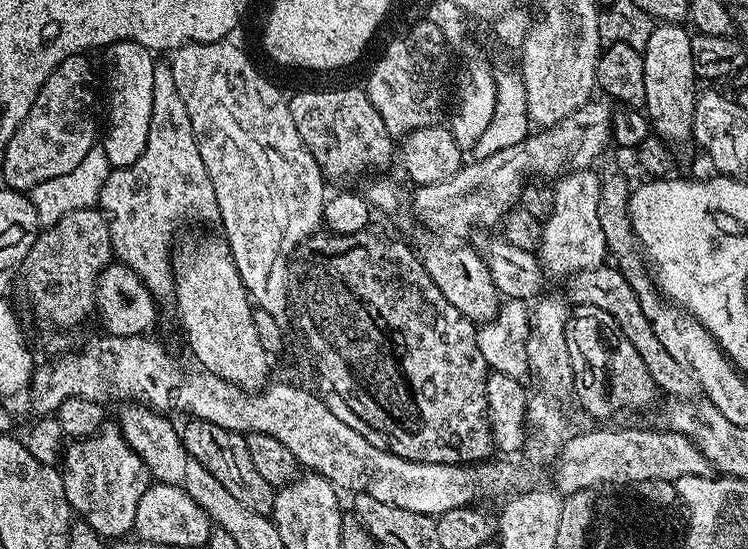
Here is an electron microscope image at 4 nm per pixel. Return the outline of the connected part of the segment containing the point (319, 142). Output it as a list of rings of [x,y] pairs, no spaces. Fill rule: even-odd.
[[[363,87],[300,92],[297,96],[289,95],[287,99],[298,134],[317,160],[325,181],[356,180],[359,176],[367,177],[387,169],[384,167],[392,160],[394,138],[386,130],[382,117],[378,110],[374,110]]]

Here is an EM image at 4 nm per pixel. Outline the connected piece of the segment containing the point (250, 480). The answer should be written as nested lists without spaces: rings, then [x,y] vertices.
[[[192,418],[187,423],[182,428],[182,435],[188,453],[202,462],[202,466],[206,466],[206,470],[210,470],[210,474],[214,474],[214,478],[218,478],[218,482],[222,482],[222,486],[242,502],[242,506],[250,506],[250,510],[255,512],[271,513],[276,497],[274,486],[254,470],[254,458],[250,458],[250,450],[246,450],[244,436],[222,426],[214,426],[214,422]]]

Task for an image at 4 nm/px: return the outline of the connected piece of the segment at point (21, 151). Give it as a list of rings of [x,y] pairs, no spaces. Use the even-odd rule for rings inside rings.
[[[87,55],[71,56],[66,58],[53,72],[50,78],[38,90],[38,98],[34,98],[34,106],[22,118],[18,130],[10,138],[6,146],[6,158],[2,162],[4,168],[4,180],[13,192],[31,193],[34,186],[42,182],[50,182],[50,178],[58,178],[62,174],[70,174],[86,154],[90,154],[92,148],[98,144],[98,128],[88,115],[96,108],[96,84],[98,88],[98,76],[92,73],[92,64]]]

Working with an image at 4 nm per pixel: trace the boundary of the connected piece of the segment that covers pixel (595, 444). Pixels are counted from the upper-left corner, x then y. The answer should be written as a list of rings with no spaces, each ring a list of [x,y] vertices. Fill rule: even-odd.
[[[596,426],[593,432],[580,432],[577,434],[569,435],[568,439],[564,441],[564,447],[561,448],[559,456],[554,461],[556,467],[556,484],[555,487],[561,493],[569,494],[574,492],[582,492],[588,488],[598,488],[601,486],[623,486],[625,484],[639,484],[641,486],[647,485],[647,480],[668,480],[674,482],[683,476],[707,476],[710,472],[710,465],[707,458],[702,454],[702,450],[698,450],[698,446],[692,441],[689,436],[683,436],[677,432],[670,432],[656,428],[608,428],[612,426]]]

